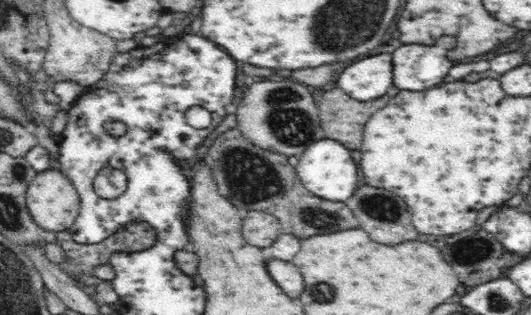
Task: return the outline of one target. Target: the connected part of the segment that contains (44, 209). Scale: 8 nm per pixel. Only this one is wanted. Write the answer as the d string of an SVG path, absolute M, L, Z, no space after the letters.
M55 165L48 170L36 172L26 189L26 202L33 221L40 228L52 232L69 231L80 211L80 197L73 182Z

